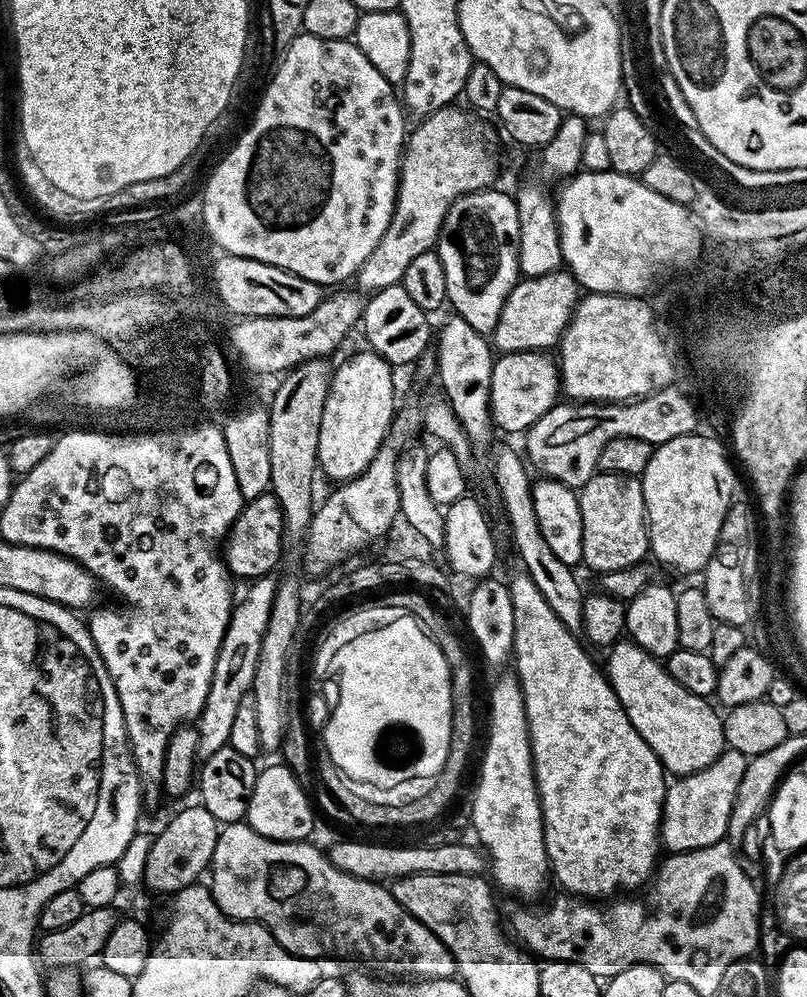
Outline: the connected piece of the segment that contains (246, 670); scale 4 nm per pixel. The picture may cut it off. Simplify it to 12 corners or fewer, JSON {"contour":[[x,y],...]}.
{"contour":[[256,578],[232,609],[206,706],[196,755],[229,747],[252,691],[277,581]]}

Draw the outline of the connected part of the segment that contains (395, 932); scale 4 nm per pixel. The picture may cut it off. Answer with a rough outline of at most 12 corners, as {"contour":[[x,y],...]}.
{"contour":[[219,829],[212,896],[311,960],[451,980],[383,883],[312,842]]}

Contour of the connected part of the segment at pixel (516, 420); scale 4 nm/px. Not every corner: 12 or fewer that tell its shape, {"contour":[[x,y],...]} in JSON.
{"contour":[[547,351],[506,352],[490,374],[492,422],[527,433],[561,395]]}

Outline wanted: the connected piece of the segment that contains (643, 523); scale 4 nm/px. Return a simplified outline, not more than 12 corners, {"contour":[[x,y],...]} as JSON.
{"contour":[[597,471],[579,489],[583,563],[649,555],[640,477]]}

